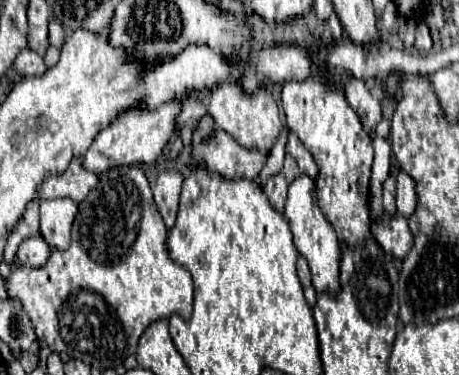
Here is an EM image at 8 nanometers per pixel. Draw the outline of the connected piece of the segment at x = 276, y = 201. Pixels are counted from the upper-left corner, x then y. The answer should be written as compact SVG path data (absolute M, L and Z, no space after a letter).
M283 173L269 177L265 187L263 187L263 193L267 195L267 199L271 201L271 205L277 211L283 211L283 203L285 203L285 197L287 197L287 181L285 181Z

